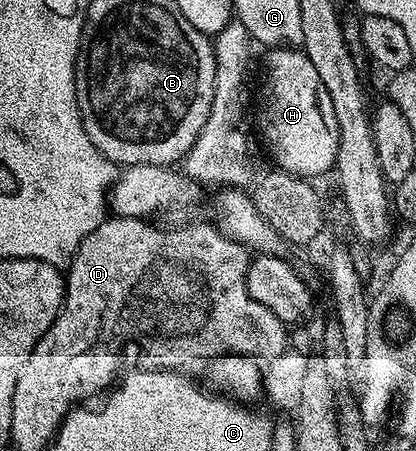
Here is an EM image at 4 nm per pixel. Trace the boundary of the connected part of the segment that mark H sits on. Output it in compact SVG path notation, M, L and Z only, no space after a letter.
M285 45L267 52L268 72L264 75L264 112L260 115L260 131L276 158L279 170L300 178L315 179L333 170L338 153L338 117L334 117L334 105L330 105L330 95L318 77L318 69L303 50Z

